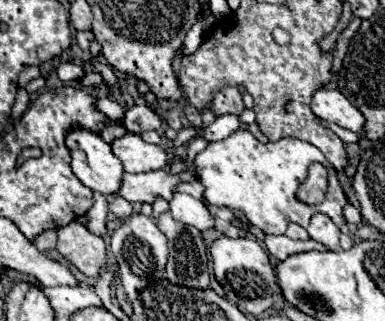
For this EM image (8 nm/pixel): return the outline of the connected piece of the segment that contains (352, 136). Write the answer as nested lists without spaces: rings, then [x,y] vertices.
[[[321,120],[321,124],[324,127],[332,130],[335,134],[337,134],[344,143],[357,143],[357,142],[359,142],[358,133],[354,133],[349,130],[343,129],[336,124],[328,123],[324,120]]]

